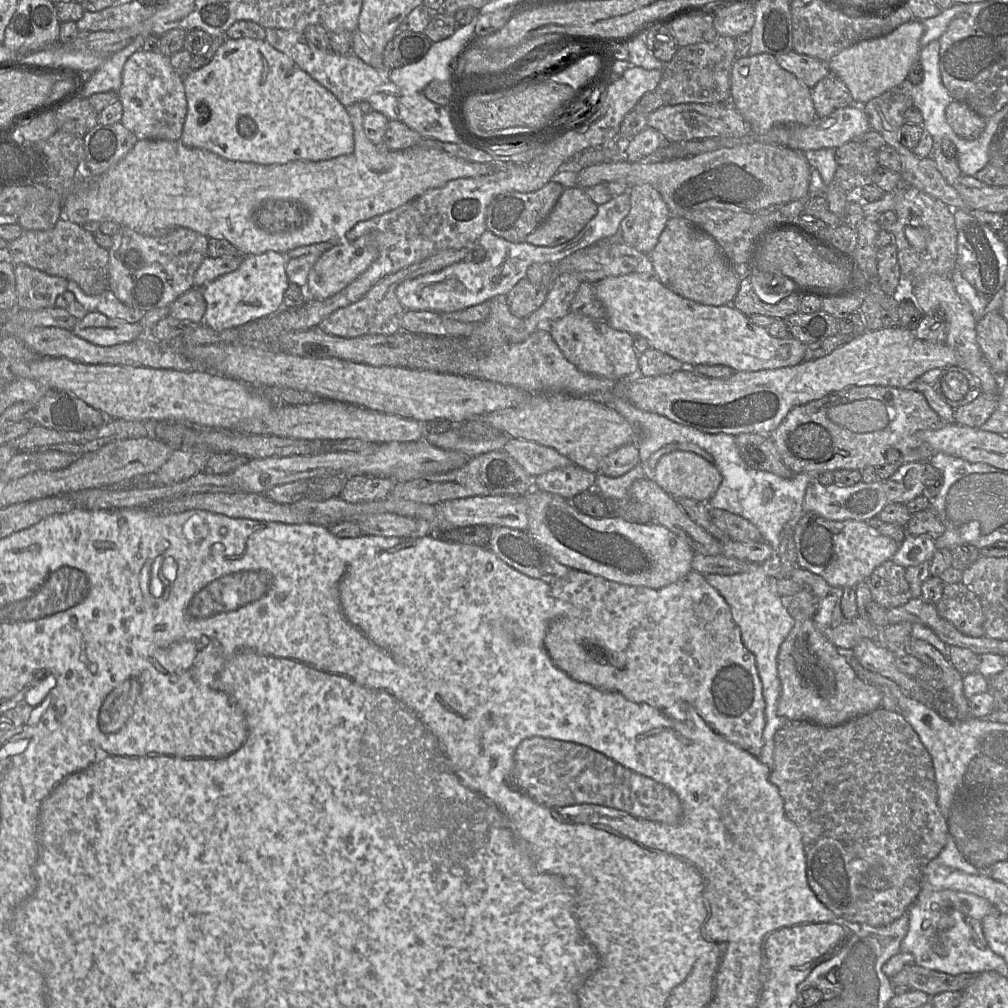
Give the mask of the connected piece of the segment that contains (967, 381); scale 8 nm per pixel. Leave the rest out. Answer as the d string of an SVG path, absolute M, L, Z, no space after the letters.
M959 366L942 369L932 387L953 409L972 402L982 393L978 379Z

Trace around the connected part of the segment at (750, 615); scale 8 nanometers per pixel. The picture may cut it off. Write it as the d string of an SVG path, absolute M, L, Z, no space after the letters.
M763 563L753 564L748 571L743 573L734 575L707 574L704 575L704 578L728 603L733 617L740 627L743 644L755 655L762 682L766 717L763 730L764 745L757 757L771 771L774 763L775 733L789 720L777 713L781 695L777 657L780 646L792 630L795 620L777 591L777 579L766 574Z

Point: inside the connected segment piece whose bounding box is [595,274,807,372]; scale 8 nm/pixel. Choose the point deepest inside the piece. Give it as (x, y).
(693, 333)

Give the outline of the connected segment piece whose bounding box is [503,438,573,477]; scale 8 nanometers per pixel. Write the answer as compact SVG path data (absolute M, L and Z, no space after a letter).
M509 438L503 450L532 477L573 464L553 448L522 439Z

